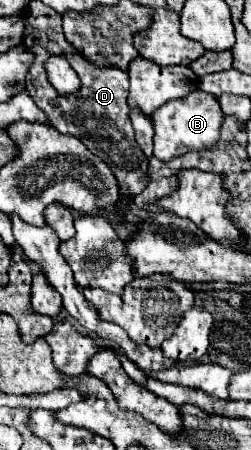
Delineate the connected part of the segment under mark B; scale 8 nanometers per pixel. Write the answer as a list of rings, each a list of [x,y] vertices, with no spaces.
[[[197,89],[183,99],[173,99],[165,103],[161,109],[157,109],[153,113],[153,123],[155,123],[155,153],[153,155],[157,159],[169,161],[189,151],[213,147],[217,143],[219,129],[223,123],[223,111],[215,95]]]

